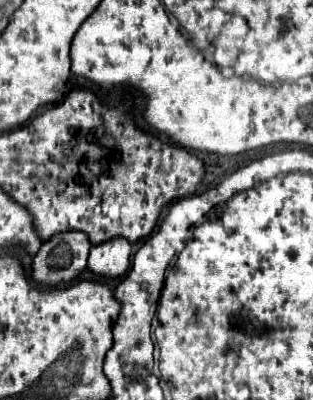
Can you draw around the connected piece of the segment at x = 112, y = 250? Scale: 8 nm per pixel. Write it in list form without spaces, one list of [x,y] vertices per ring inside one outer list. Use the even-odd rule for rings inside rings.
[[[112,238],[110,242],[102,242],[90,248],[88,270],[96,276],[116,278],[124,276],[130,266],[130,242],[126,238]]]

